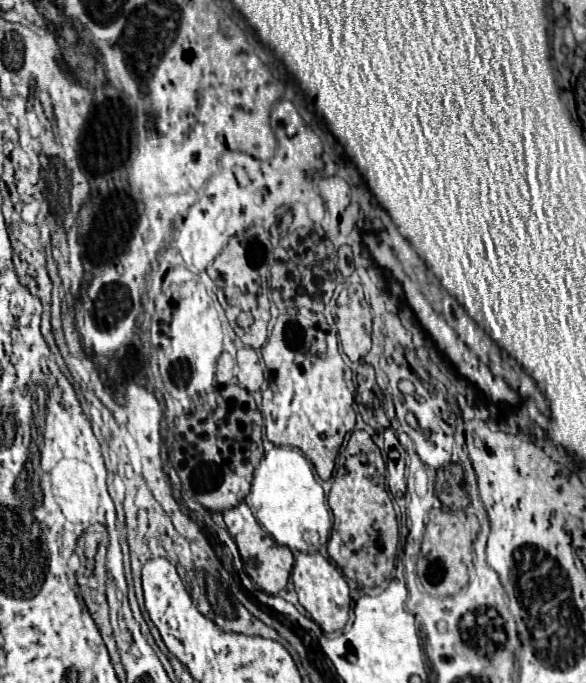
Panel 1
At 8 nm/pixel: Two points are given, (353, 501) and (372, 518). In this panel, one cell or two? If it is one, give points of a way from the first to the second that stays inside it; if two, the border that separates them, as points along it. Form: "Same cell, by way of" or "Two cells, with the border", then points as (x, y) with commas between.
Same cell, by way of (360, 514)

